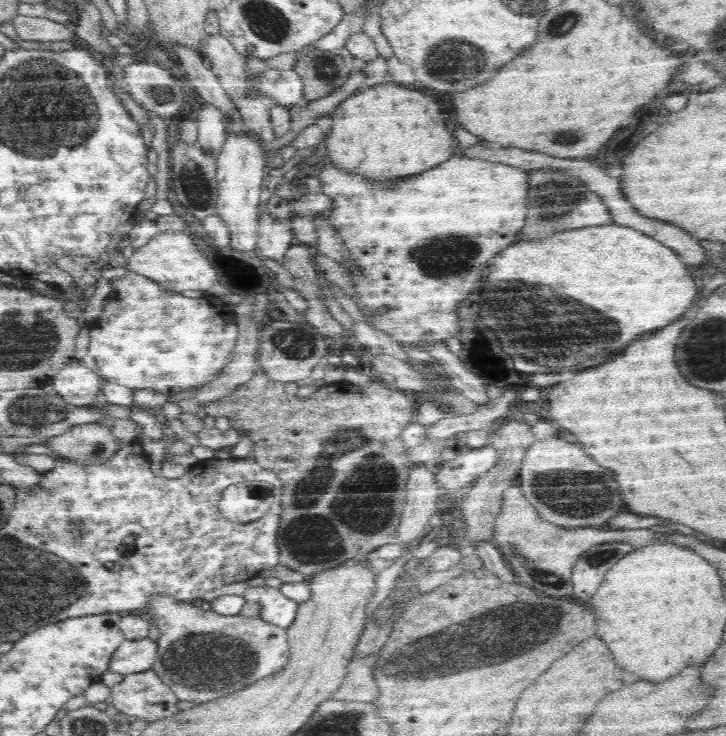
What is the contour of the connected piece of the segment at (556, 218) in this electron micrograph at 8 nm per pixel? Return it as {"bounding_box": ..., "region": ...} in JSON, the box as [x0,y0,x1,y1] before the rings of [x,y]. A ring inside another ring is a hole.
{"bounding_box":[520,170,612,240],"region":[[[528,170],[528,222],[524,230],[520,230],[520,240],[536,240],[546,238],[564,230],[578,230],[586,226],[612,224],[612,215],[604,200],[594,192],[586,190],[584,182],[572,178],[560,170]]]}

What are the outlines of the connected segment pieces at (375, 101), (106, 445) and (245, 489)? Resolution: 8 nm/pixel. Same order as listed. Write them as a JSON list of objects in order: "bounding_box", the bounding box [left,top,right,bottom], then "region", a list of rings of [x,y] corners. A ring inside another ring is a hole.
[{"bounding_box":[327,84,459,182],"region":[[[378,84],[363,87],[346,97],[332,112],[333,124],[327,138],[328,160],[348,170],[349,174],[362,174],[368,178],[380,178],[380,182],[392,182],[406,174],[424,172],[440,162],[452,158],[459,149],[453,134],[446,129],[447,109],[432,96],[398,84]]]},{"bounding_box":[44,423,122,465],"region":[[[100,423],[79,424],[64,432],[62,436],[48,439],[44,445],[48,446],[58,456],[68,459],[81,465],[101,465],[104,464],[122,446],[122,442],[111,434],[110,428],[100,425]]]},{"bounding_box":[219,479,274,523],"region":[[[258,479],[227,486],[219,500],[219,511],[233,523],[252,523],[268,516],[274,490],[270,483]]]}]

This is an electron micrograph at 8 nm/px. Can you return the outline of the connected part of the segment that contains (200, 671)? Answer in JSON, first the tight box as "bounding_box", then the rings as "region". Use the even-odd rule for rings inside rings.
{"bounding_box":[130,596,289,703],"region":[[[154,596],[146,608],[132,610],[130,615],[151,614],[151,623],[160,629],[159,650],[156,661],[151,668],[176,695],[180,701],[205,703],[222,698],[226,694],[240,692],[244,686],[266,679],[289,660],[287,630],[274,626],[260,619],[259,616],[246,617],[240,614],[222,616],[213,610],[205,611],[192,603],[174,600],[171,596]]]}

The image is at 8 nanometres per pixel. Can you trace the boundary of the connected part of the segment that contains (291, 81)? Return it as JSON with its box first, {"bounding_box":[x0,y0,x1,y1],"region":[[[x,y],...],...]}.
{"bounding_box":[247,68,304,107],"region":[[[293,68],[288,70],[270,69],[260,72],[258,76],[247,72],[247,77],[258,79],[257,93],[272,99],[274,105],[290,107],[302,100],[304,81]]]}

